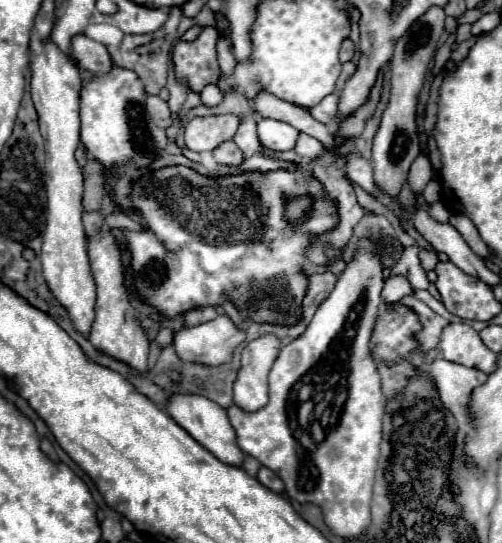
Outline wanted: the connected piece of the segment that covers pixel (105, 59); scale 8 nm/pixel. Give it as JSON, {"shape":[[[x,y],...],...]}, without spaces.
{"shape":[[[75,35],[71,39],[71,57],[79,67],[91,71],[93,75],[105,75],[111,71],[111,57],[107,47],[87,35]]]}

